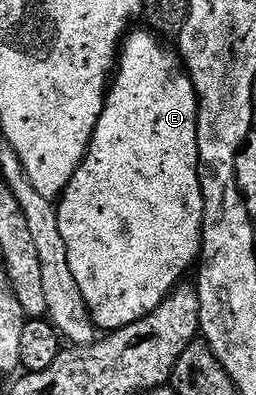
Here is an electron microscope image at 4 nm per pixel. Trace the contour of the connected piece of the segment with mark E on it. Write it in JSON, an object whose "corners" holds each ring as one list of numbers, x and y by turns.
{"corners":[[147,29,142,30,132,30,121,44,121,54,117,59,117,74,106,92,103,112,97,121,97,129,91,138,87,156,79,163,79,167,73,173,69,185,57,203,61,237,65,237,65,245,69,253,69,269,73,269,73,277,85,297,85,305,95,321,96,328,107,333,119,331,125,325,133,325,133,321,157,309,157,305,161,305,161,301,165,301,180,280,186,276,183,274,190,267,192,270,196,266,199,247,203,243,203,194,199,180,199,150,197,149,197,113,199,112,197,93,193,89,193,81,183,70,183,60,178,54,172,48,170,51,163,44,166,42,158,34]]}

